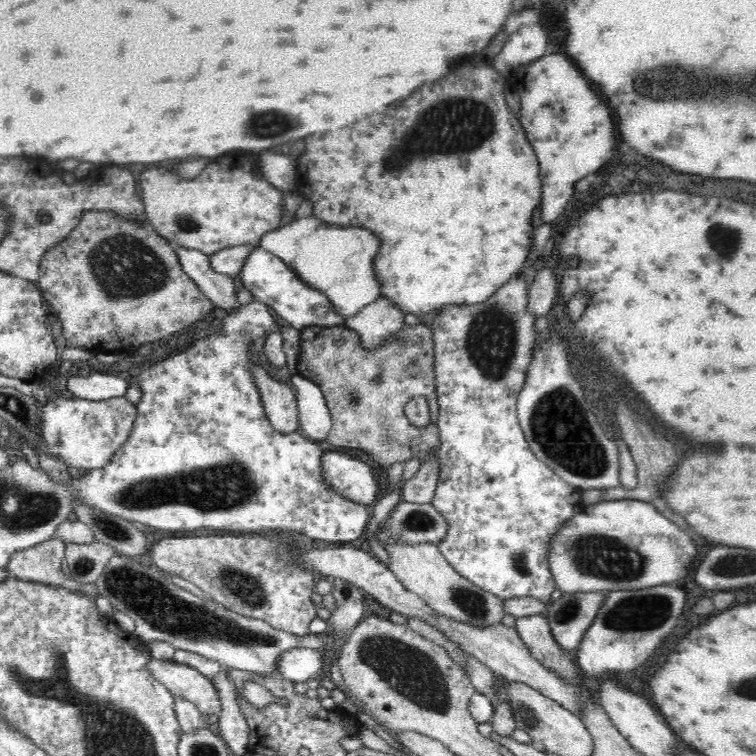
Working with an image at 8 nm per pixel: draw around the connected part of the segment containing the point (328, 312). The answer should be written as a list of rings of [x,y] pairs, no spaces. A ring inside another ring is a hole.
[[[262,248],[253,250],[239,274],[244,288],[252,293],[256,301],[276,310],[294,328],[301,330],[312,325],[331,327],[345,322],[345,318],[334,311],[334,303],[326,297],[326,294],[306,285],[280,257]]]

